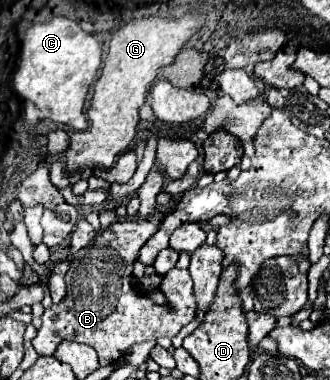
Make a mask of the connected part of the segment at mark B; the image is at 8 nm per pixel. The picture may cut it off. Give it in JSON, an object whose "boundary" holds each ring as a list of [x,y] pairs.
{"boundary":[[[159,212],[147,220],[117,220],[107,230],[101,230],[93,244],[73,256],[67,270],[67,296],[43,312],[43,326],[31,340],[33,348],[41,356],[51,356],[53,348],[57,348],[57,344],[63,340],[75,340],[95,348],[99,354],[99,364],[113,364],[127,354],[133,344],[157,340],[161,336],[173,338],[195,318],[195,298],[189,270],[173,268],[161,280],[159,290],[167,300],[161,306],[155,306],[145,294],[137,294],[129,284],[133,262],[137,260],[141,244],[145,244],[159,226]]]}

